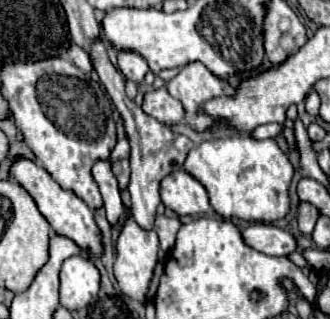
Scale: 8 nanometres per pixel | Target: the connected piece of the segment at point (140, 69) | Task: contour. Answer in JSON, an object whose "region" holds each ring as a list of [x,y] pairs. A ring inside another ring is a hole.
{"region":[[[119,52],[117,54],[117,68],[119,72],[127,78],[127,80],[133,80],[133,82],[141,82],[145,78],[145,74],[149,72],[149,66],[147,62],[139,56],[139,54],[133,54],[133,52]]]}

